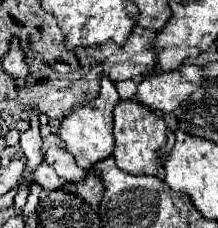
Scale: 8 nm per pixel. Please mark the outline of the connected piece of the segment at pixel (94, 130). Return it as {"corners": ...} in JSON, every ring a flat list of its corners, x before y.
{"corners":[[102,77,102,87,100,87,100,95,90,101,84,107,74,109,70,115,66,115,60,123,60,139,64,141,64,151,68,151,70,155,74,155,76,165,80,165,82,169,90,169,94,163,106,159,108,155,112,155,114,151,114,135,112,135,112,111,118,103,118,93,114,83,108,77]]}

